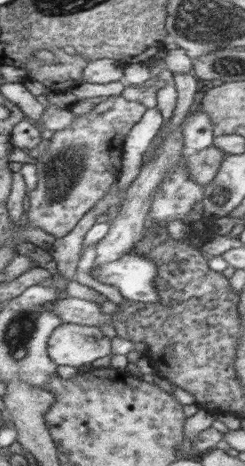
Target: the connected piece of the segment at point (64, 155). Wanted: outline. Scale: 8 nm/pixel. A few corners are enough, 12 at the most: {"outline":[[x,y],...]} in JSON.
{"outline":[[110,96],[48,134],[29,218],[67,236],[117,181],[147,110]]}

